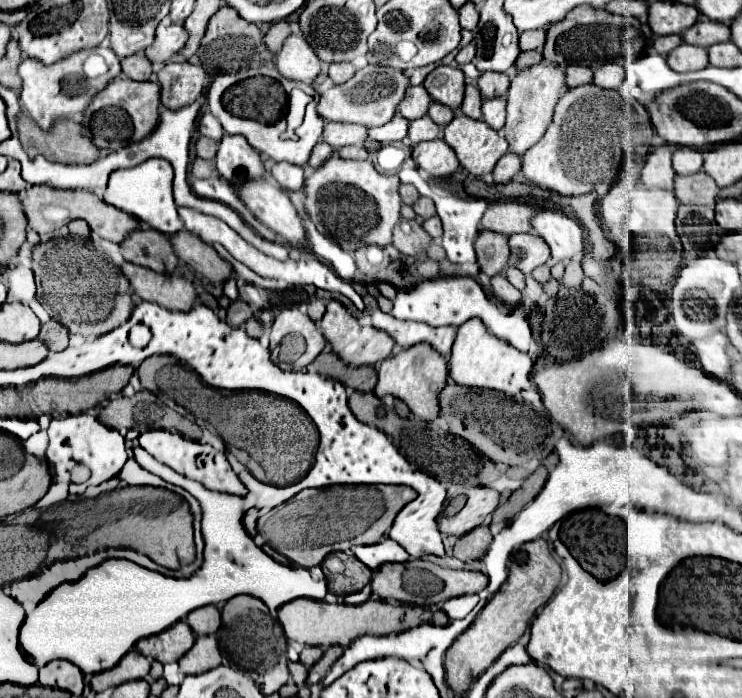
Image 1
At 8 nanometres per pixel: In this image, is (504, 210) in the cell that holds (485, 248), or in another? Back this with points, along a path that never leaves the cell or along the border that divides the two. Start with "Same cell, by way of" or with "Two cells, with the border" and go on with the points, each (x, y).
Two cells, with the border (481, 230), (493, 231), (494, 233), (501, 233), (509, 236)

